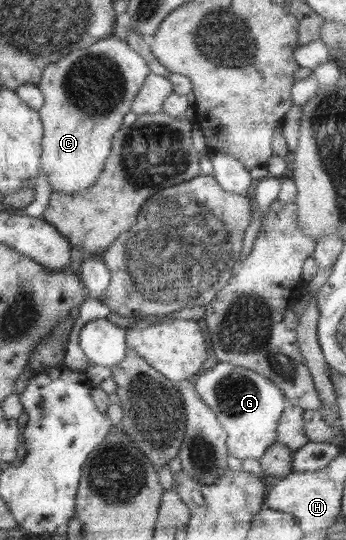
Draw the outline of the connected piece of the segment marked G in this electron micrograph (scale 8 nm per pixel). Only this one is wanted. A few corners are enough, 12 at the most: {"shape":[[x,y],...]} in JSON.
{"shape":[[218,362],[194,383],[228,455],[260,459],[287,406],[268,377]]}

